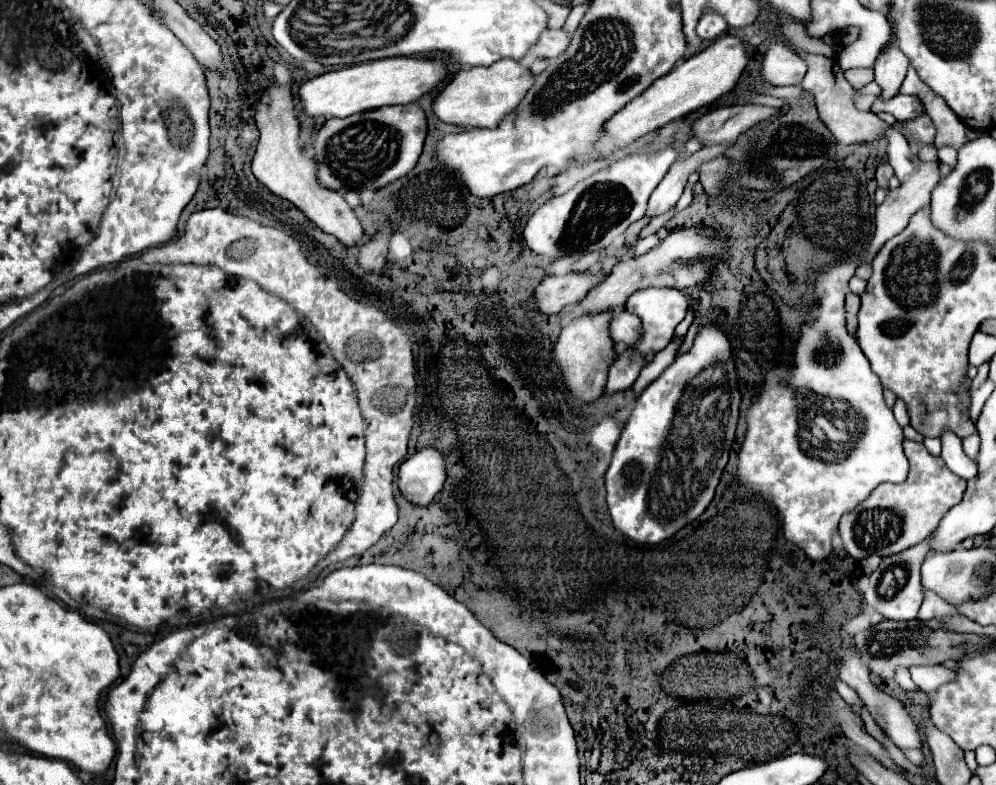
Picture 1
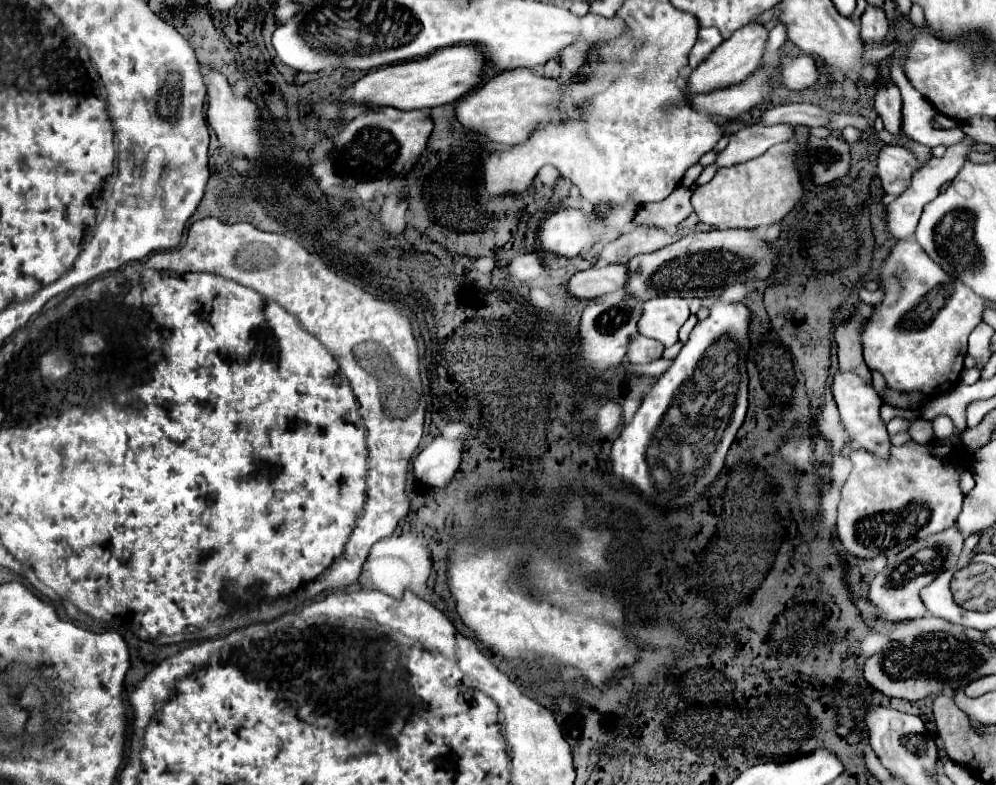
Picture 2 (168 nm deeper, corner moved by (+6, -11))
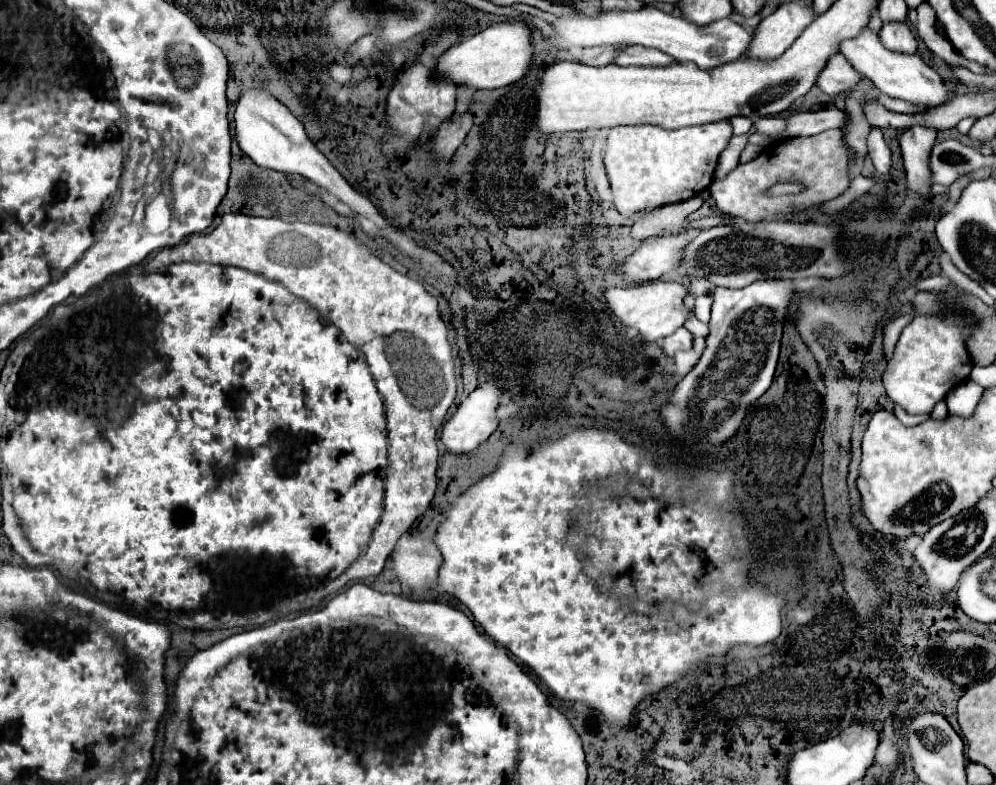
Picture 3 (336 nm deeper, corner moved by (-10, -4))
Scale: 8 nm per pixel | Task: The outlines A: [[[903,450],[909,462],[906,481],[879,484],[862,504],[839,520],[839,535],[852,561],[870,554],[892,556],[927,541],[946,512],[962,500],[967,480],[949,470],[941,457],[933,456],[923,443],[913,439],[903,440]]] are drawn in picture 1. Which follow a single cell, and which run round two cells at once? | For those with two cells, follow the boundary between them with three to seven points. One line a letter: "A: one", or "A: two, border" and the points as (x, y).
A: one

